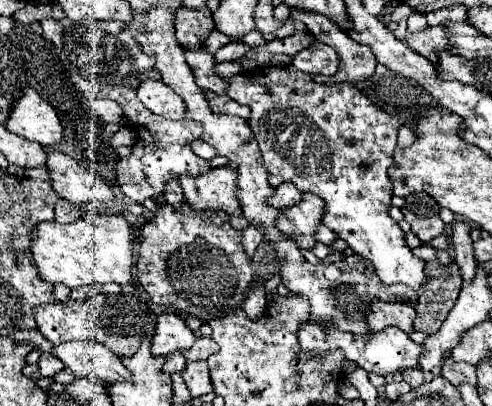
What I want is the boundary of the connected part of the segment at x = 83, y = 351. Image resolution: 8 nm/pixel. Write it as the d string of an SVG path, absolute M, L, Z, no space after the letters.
M68 341L68 343L60 343L60 345L54 345L52 353L68 369L72 369L72 373L76 377L98 377L98 379L106 381L106 387L112 385L112 381L126 381L130 377L128 369L122 365L122 361L112 351L108 351L104 345L100 345L98 341Z

